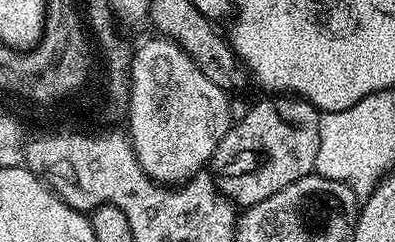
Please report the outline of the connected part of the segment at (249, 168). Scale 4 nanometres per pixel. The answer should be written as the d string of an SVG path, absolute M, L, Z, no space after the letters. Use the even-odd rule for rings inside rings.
M263 98L245 116L232 123L225 137L218 144L211 159L211 174L215 184L233 204L238 207L251 207L265 198L272 197L278 190L299 181L301 177L314 173L317 148L320 146L320 112L306 100L287 98L283 106L275 98Z

